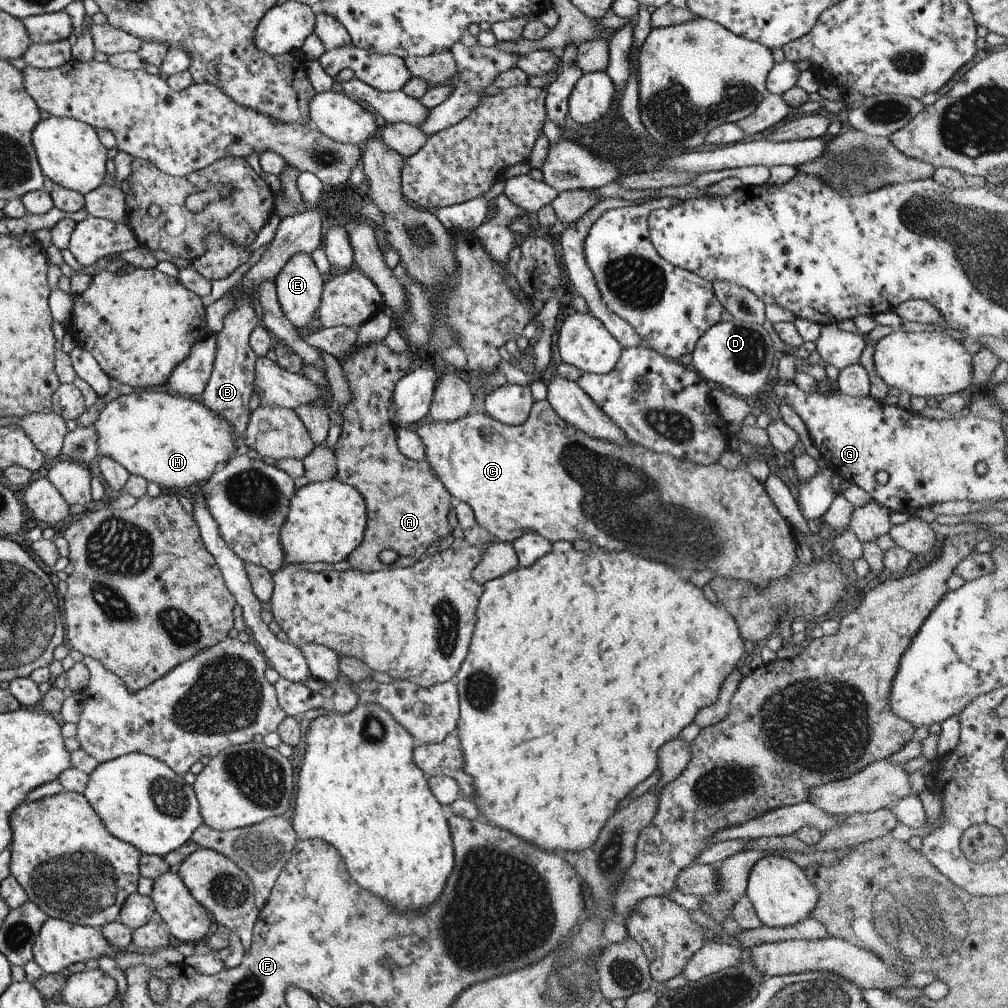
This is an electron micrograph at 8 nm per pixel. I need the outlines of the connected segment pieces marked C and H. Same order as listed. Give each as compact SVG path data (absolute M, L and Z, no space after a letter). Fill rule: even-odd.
M546 399L534 401L525 422L517 426L507 426L507 424L491 418L487 413L473 411L457 418L457 420L432 421L421 424L415 428L415 432L423 444L424 460L431 468L433 476L441 482L441 486L447 490L451 497L458 499L458 502L464 502L471 508L474 512L475 523L481 528L485 528L493 540L501 543L511 543L519 535L527 532L535 532L550 543L555 540L567 540L570 543L573 540L587 540L607 552L627 550L635 556L663 562L663 564L671 566L673 570L683 570L683 566L687 568L687 564L691 566L691 570L699 570L699 566L704 565L713 576L731 578L731 580L747 580L749 584L753 584L757 588L757 592L761 592L761 588L765 588L769 582L777 582L781 578L787 578L789 570L795 566L795 562L798 562L797 556L795 556L795 538L793 538L791 525L779 515L767 497L763 485L742 466L735 468L735 470L725 470L719 463L699 466L685 462L685 460L677 460L669 454L651 452L651 450L635 443L619 448L617 444L589 438L587 434L583 434L577 428L563 422Z
M143 390L119 395L105 404L92 424L97 432L97 457L111 458L121 464L130 475L140 476L158 486L193 486L205 482L214 471L234 457L238 442L231 424L217 412L209 410L198 398L172 396L159 390Z

